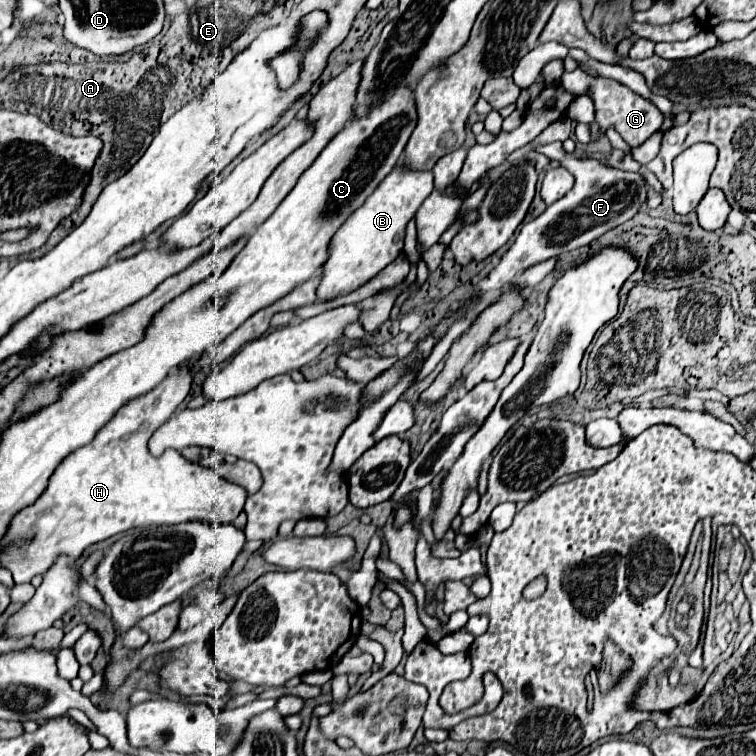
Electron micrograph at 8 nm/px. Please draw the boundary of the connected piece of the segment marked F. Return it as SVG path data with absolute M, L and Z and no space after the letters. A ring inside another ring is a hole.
M561 141L537 147L537 151L541 151L549 159L557 159L575 177L575 185L565 197L549 205L537 219L529 221L521 229L519 237L515 239L511 249L503 255L501 263L475 287L475 293L479 297L489 289L501 289L503 285L513 281L513 277L519 271L525 271L535 263L541 263L549 257L557 257L571 249L589 245L591 241L599 239L603 233L611 231L613 227L629 221L639 211L639 207L647 201L647 183L641 173L615 169L605 165L599 159L589 159L589 157L581 159L575 153L567 153Z

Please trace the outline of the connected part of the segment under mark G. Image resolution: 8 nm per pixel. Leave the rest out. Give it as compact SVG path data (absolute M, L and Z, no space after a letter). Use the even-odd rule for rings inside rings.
M581 67L571 71L571 73L563 73L561 77L561 85L565 91L573 93L573 95L583 95L583 93L591 93L593 101L595 101L595 121L599 125L599 135L603 137L607 133L609 127L613 127L633 149L639 147L643 141L647 141L655 131L661 129L665 115L655 107L653 101L641 97L639 93L631 91L629 87L625 87L619 81L607 79L607 77L595 77L589 75L587 71L583 71Z

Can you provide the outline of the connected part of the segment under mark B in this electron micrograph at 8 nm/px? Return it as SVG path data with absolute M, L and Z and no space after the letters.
M397 165L385 181L373 191L373 197L365 201L351 217L341 225L329 243L329 259L321 267L321 281L317 287L315 303L329 303L359 289L365 281L375 277L387 267L401 251L405 239L405 227L421 207L421 203L433 191L433 173L413 173Z

